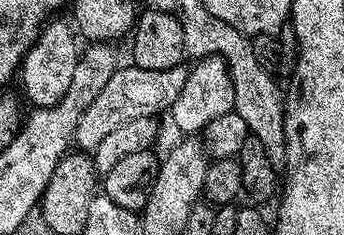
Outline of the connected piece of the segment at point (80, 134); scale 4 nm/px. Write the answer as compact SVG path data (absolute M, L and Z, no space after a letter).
M181 64L167 70L143 70L132 65L120 66L99 96L95 97L87 112L83 113L76 125L74 144L83 151L92 151L112 130L126 121L141 116L156 116L171 109L186 84L188 68Z

